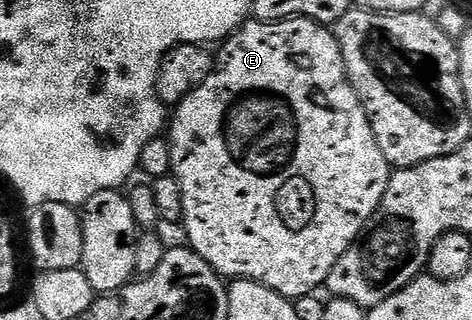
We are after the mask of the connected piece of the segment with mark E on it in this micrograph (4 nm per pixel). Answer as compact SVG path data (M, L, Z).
M284 18L280 22L249 20L223 43L222 49L224 49L224 51L218 54L218 65L213 69L209 78L198 88L194 88L194 92L190 92L175 107L176 115L174 115L173 118L171 115L170 129L166 134L168 141L172 144L171 177L175 178L182 192L182 208L184 209L182 229L188 233L188 239L186 239L187 245L195 254L202 256L202 260L206 260L206 264L210 264L210 268L214 268L217 274L228 280L248 278L252 282L261 282L266 288L278 292L283 298L295 300L302 297L304 294L311 294L319 291L319 286L321 289L321 287L327 283L330 272L334 268L334 264L338 264L340 257L358 241L361 234L365 233L366 227L375 219L376 212L380 209L380 201L384 199L384 193L388 187L388 179L390 177L390 167L386 160L386 156L382 156L382 148L378 148L378 140L374 140L374 132L370 128L370 120L366 116L364 106L360 102L360 97L356 95L356 90L352 86L352 81L348 79L348 73L344 67L344 57L340 51L340 41L336 39L335 33L333 33L325 23L316 22L313 18Z

